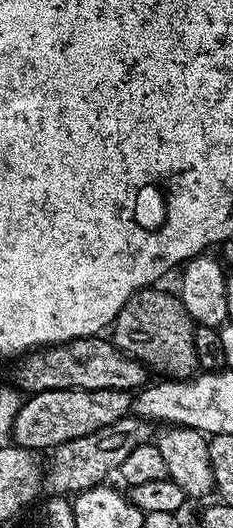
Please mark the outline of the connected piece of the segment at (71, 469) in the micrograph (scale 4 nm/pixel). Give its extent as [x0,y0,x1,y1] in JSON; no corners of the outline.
[42,413,154,497]

